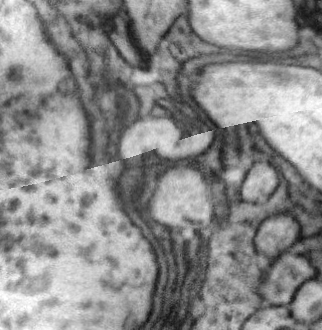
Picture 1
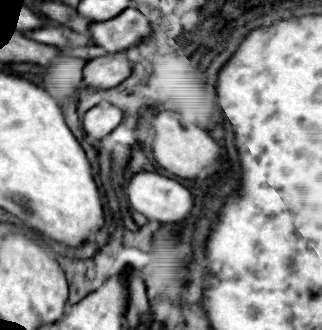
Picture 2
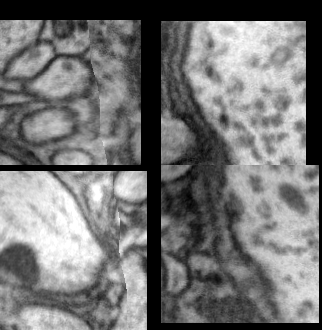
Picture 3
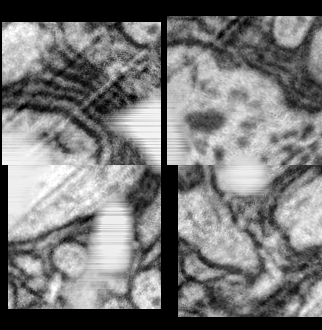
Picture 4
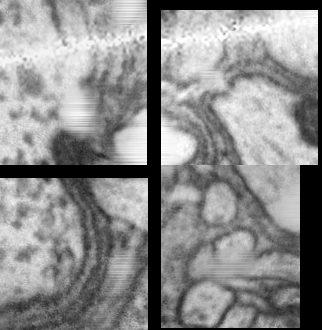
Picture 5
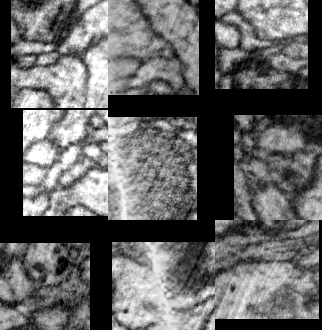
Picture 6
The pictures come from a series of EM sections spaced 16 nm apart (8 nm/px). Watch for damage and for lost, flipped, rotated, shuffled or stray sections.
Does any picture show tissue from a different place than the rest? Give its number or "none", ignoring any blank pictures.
6

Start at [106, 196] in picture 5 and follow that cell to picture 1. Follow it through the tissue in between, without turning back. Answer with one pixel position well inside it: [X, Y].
[177, 201]

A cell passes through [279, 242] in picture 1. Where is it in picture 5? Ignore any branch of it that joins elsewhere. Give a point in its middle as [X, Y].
[236, 248]

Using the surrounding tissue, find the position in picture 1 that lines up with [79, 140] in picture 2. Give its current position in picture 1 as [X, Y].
[275, 154]

